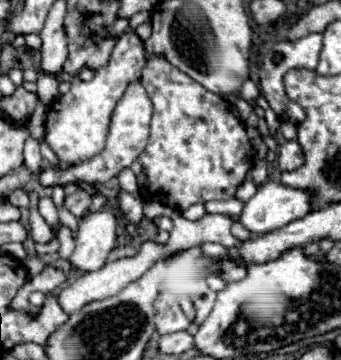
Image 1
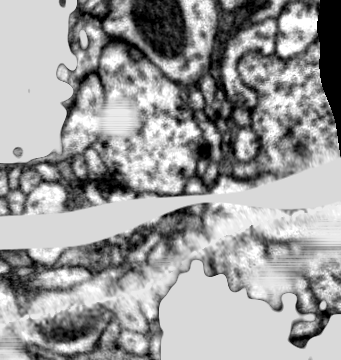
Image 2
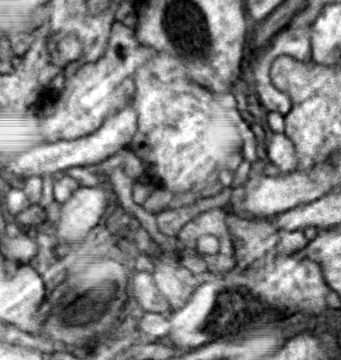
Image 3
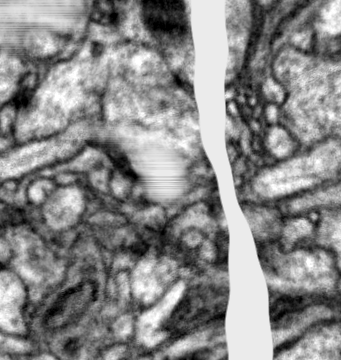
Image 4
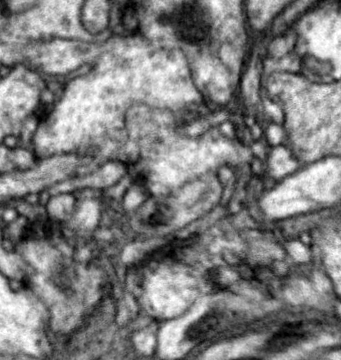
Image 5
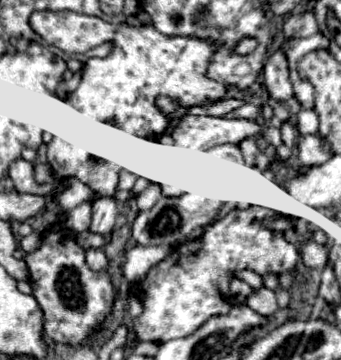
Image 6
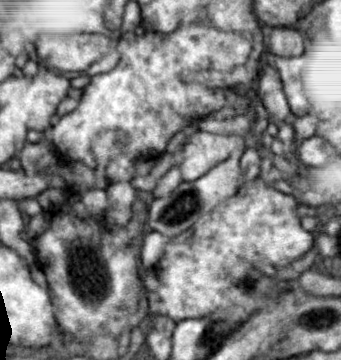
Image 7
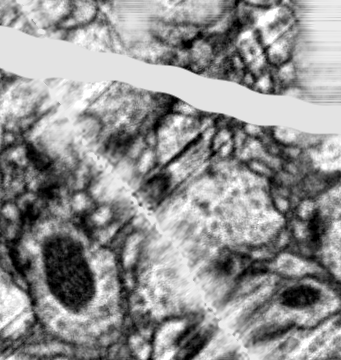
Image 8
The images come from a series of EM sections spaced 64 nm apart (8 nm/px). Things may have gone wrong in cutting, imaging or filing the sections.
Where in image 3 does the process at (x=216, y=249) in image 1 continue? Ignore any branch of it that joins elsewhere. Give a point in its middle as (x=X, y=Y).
(x=208, y=245)

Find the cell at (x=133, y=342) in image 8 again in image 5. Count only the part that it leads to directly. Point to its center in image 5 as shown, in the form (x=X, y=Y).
(x=145, y=340)

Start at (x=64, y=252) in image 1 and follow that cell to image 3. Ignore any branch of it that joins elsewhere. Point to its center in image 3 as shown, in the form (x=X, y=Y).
(x=54, y=211)

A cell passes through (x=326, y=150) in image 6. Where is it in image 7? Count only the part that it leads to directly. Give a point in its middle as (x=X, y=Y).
(x=315, y=152)

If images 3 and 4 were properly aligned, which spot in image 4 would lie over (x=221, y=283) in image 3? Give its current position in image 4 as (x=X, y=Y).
(x=195, y=277)

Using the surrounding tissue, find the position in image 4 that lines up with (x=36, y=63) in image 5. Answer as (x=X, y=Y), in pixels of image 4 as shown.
(x=19, y=48)

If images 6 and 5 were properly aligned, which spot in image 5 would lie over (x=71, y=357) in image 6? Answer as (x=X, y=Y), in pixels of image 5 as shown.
(x=72, y=352)

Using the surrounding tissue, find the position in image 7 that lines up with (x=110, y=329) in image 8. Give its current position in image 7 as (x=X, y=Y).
(x=128, y=329)

